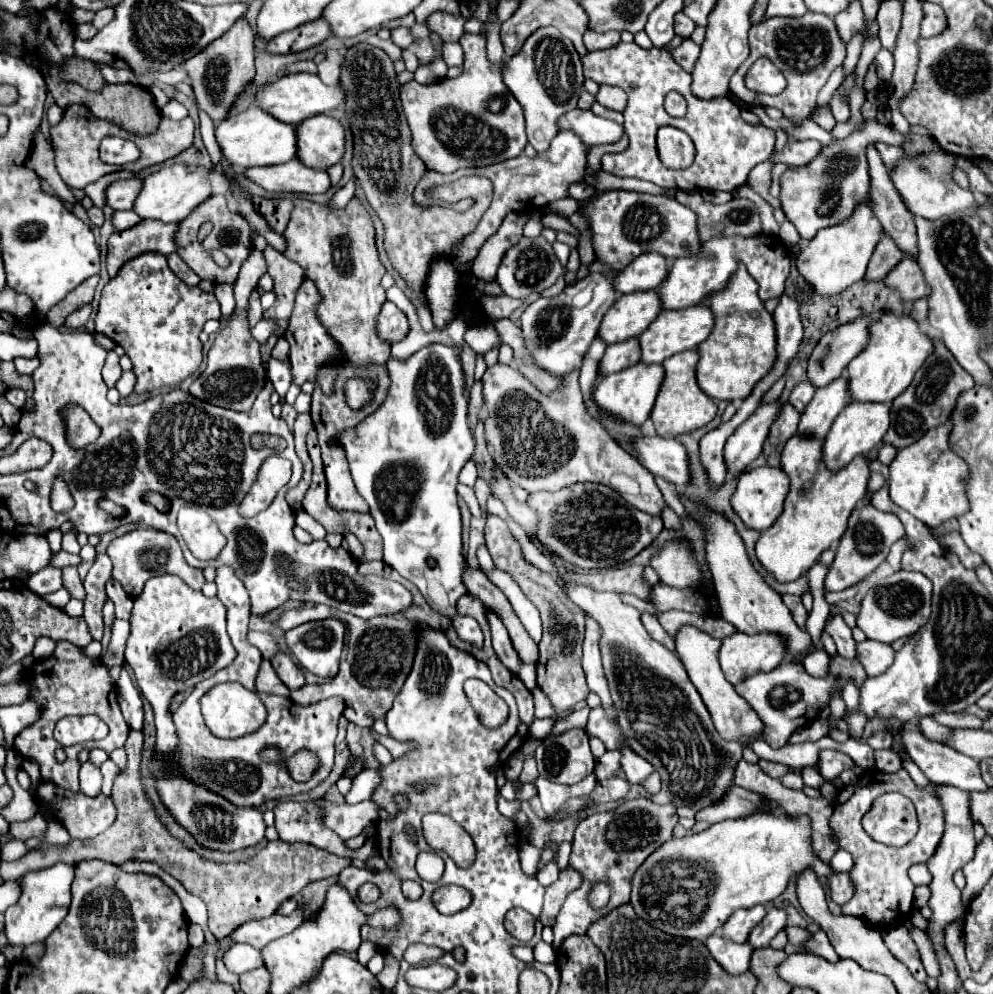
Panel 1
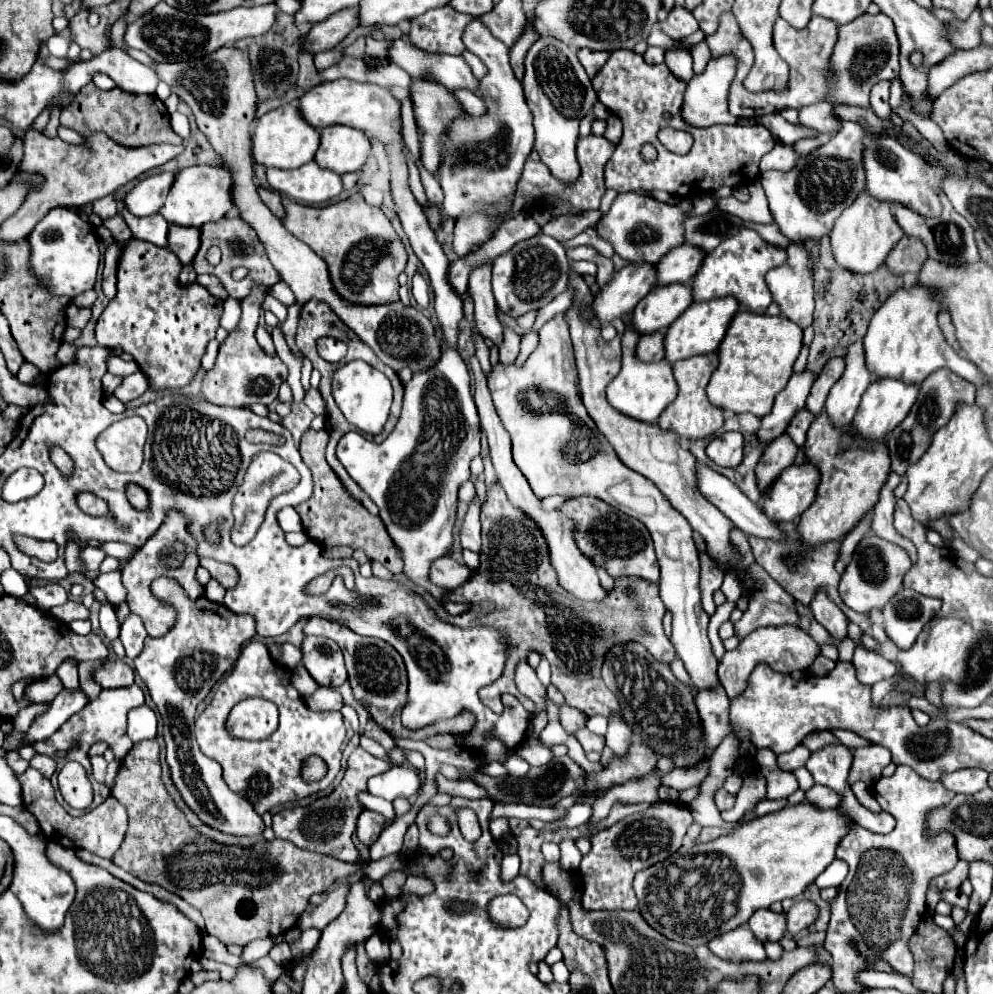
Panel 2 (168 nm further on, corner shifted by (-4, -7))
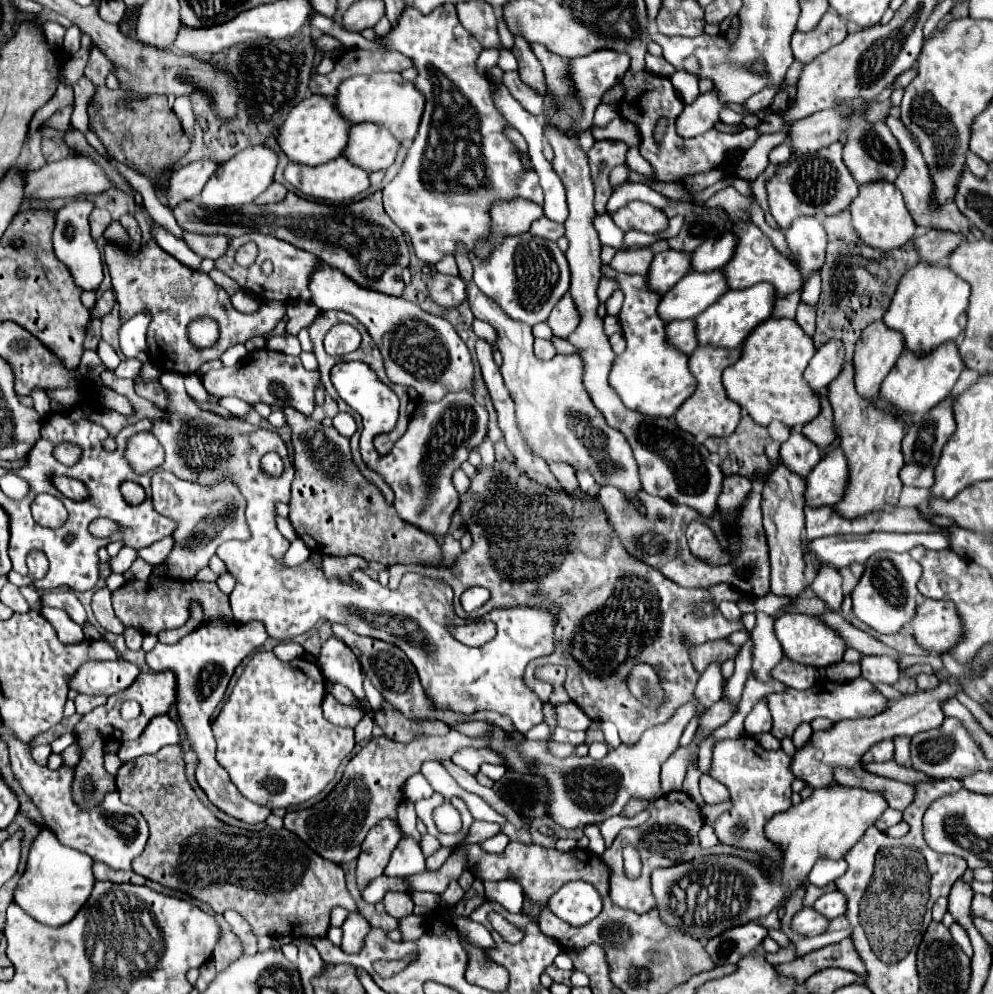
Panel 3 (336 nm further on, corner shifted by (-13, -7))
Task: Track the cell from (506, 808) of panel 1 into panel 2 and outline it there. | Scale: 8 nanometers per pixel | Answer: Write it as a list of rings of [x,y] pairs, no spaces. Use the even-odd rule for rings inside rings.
[[[442,774],[437,776],[438,793],[447,793],[451,797],[480,799],[487,796],[487,792],[473,783],[472,780],[453,781],[446,779]]]

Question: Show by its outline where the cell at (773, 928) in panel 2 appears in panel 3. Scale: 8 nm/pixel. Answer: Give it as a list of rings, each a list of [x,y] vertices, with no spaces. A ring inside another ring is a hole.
[[[806,907],[792,917],[790,925],[792,925],[794,933],[798,933],[802,937],[814,937],[828,929],[828,919],[822,919],[822,915],[816,915],[816,911],[812,907]]]

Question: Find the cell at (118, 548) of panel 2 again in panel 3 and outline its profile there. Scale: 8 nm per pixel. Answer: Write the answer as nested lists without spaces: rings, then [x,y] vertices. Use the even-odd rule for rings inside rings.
[[[166,537],[166,539],[158,541],[158,543],[152,543],[150,547],[140,549],[138,557],[144,559],[146,563],[150,563],[150,565],[158,565],[158,563],[162,563],[166,559],[170,549],[172,549],[172,537]]]

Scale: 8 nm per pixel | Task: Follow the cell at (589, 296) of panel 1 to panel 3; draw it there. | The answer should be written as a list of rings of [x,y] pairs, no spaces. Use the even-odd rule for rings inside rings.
[[[668,249],[664,253],[654,255],[648,271],[648,287],[656,295],[664,295],[670,287],[674,287],[686,273],[690,271],[690,255],[682,255],[680,251]]]

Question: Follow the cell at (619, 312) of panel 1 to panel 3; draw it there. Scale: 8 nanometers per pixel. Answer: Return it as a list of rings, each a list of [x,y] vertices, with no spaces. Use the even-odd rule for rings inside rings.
[[[690,271],[666,295],[662,295],[658,315],[664,323],[694,319],[724,293],[726,281],[722,279],[722,271]]]

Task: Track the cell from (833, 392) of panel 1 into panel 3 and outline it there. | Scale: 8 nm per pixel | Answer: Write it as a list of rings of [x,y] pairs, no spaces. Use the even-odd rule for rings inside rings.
[[[882,321],[870,323],[854,351],[854,387],[856,391],[874,401],[882,379],[890,373],[894,363],[902,353],[902,337],[896,331],[890,331]]]

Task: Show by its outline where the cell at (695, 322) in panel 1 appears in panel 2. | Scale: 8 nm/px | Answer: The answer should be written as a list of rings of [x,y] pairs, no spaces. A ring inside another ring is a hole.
[[[721,297],[711,299],[709,303],[693,303],[669,329],[665,335],[665,357],[667,361],[675,363],[679,359],[687,359],[693,355],[705,355],[719,349],[725,331],[729,329],[731,319],[739,311],[739,303],[735,297]]]

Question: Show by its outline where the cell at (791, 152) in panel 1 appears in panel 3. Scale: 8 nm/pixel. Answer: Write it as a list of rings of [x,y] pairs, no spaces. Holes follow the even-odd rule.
[[[780,143],[778,147],[774,147],[770,151],[770,161],[772,163],[784,163],[784,161],[788,161],[788,157],[790,157],[790,147],[786,143]]]

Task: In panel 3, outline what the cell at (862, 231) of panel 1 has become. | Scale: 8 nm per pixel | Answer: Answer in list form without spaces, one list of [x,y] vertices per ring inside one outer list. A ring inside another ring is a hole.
[[[892,183],[860,185],[858,197],[850,205],[850,215],[852,215],[852,227],[858,233],[858,239],[864,245],[878,249],[882,253],[900,249],[904,243],[908,243],[914,237],[914,231],[916,231],[916,225],[904,205],[902,193]]]

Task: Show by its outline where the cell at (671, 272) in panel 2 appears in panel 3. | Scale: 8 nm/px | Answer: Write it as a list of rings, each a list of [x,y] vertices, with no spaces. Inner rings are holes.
[[[726,231],[718,239],[708,239],[706,243],[702,243],[702,247],[698,247],[692,253],[692,269],[700,273],[722,269],[730,261],[734,247],[736,247],[736,239],[732,231]]]

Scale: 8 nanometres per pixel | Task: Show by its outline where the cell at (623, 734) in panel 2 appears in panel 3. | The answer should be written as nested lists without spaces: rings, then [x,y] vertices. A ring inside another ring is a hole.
[[[611,722],[601,723],[600,730],[604,734],[605,741],[612,748],[616,748],[621,744],[616,726]]]

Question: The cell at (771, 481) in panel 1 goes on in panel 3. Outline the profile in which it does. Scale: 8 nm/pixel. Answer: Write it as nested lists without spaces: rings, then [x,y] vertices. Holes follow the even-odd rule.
[[[840,449],[826,453],[808,473],[804,485],[804,505],[824,507],[842,499],[846,487],[846,457]]]

